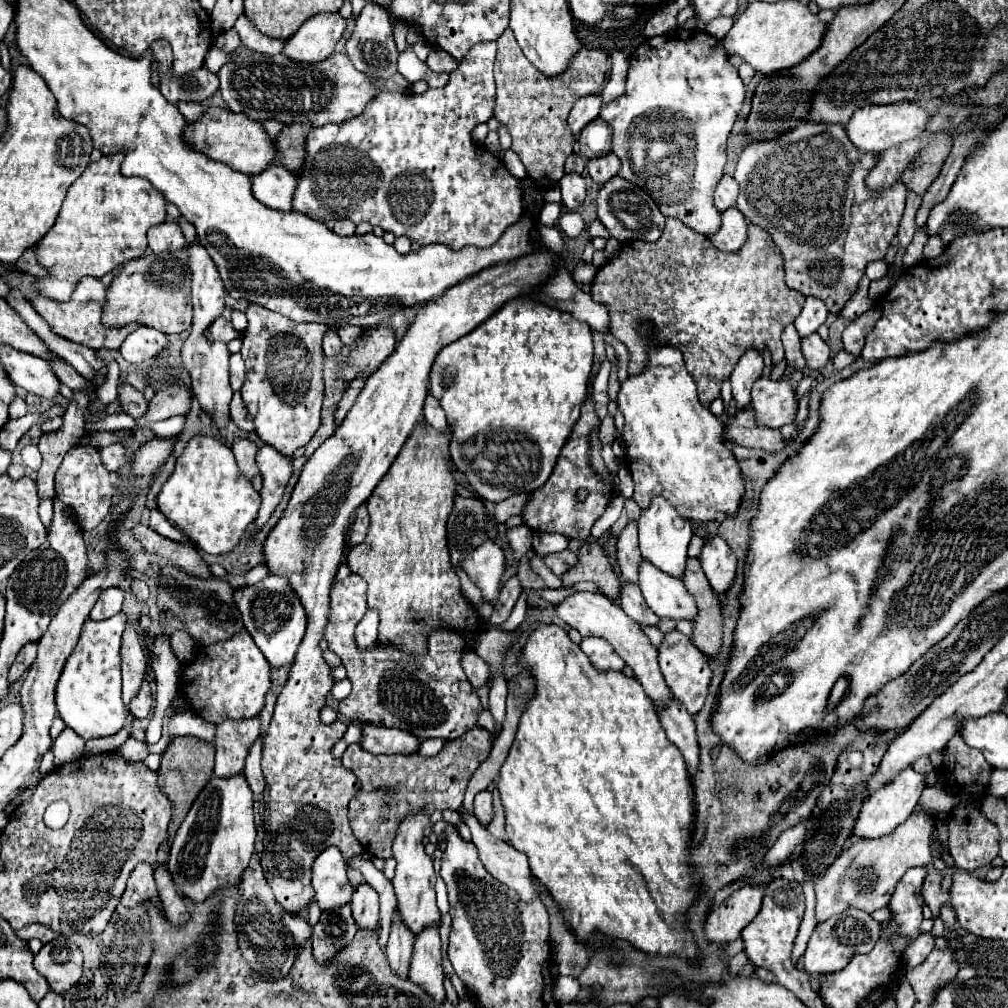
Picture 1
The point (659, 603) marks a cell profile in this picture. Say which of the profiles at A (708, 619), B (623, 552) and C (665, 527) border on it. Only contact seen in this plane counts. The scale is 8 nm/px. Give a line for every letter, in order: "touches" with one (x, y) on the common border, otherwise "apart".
A: touches (692, 597)
B: touches (637, 570)
C: touches (660, 568)

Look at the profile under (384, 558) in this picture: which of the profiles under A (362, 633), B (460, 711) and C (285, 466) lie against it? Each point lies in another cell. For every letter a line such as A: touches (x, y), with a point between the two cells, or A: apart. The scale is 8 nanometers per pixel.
A: touches (378, 620)
B: touches (425, 642)
C: apart

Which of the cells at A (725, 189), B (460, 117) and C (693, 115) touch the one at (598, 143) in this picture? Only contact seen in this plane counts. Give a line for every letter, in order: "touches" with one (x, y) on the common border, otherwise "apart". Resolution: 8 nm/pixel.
A: apart
B: apart
C: touches (610, 128)

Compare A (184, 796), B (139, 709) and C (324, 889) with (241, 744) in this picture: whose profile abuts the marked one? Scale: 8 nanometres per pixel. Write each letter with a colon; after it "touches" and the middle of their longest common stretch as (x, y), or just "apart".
A: touches (214, 756)
B: apart
C: apart

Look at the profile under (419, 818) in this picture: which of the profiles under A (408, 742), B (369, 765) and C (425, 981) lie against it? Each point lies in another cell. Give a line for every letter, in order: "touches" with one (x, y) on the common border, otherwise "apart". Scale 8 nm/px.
A: apart
B: touches (400, 821)
C: touches (427, 926)

